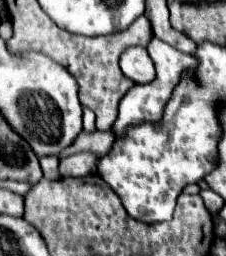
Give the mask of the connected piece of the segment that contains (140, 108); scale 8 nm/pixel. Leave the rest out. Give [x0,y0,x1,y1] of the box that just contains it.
[113,39,197,137]

